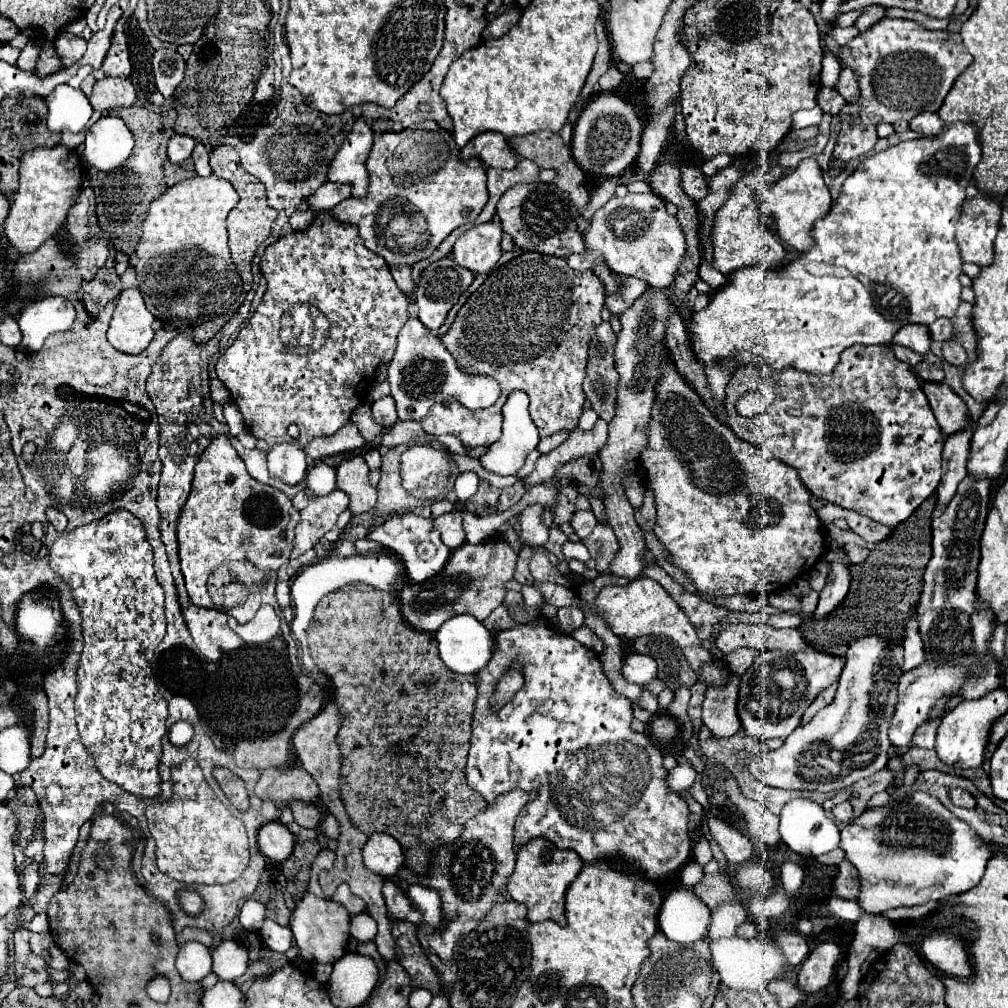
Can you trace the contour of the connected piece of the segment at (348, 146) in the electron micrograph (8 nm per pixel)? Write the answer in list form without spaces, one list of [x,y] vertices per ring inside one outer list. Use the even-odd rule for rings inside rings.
[[[358,118],[352,134],[348,134],[348,138],[344,140],[344,146],[338,150],[332,162],[332,170],[328,172],[330,182],[352,184],[352,196],[358,198],[368,192],[370,174],[366,170],[366,160],[372,150],[372,138],[372,128],[362,118]]]

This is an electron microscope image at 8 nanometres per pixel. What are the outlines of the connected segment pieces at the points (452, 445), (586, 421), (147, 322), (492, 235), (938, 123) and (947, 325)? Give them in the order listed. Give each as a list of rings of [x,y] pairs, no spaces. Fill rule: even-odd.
[[[442,435],[437,440],[450,452],[450,454],[466,454],[468,448],[462,446],[462,442],[453,435]]]
[[[592,408],[590,410],[584,410],[582,416],[580,416],[580,422],[578,422],[578,430],[582,430],[582,432],[592,430],[592,426],[596,424],[596,420],[598,420],[598,414]]]
[[[138,288],[120,292],[108,328],[110,344],[124,354],[140,354],[152,342],[156,318],[148,312]]]
[[[500,220],[476,224],[456,240],[452,248],[452,258],[474,274],[489,273],[502,256],[500,240]]]
[[[920,112],[916,118],[910,120],[910,128],[920,136],[936,136],[944,130],[944,122],[936,112]]]
[[[938,318],[930,328],[930,336],[932,340],[950,340],[954,336],[954,324],[952,318]]]

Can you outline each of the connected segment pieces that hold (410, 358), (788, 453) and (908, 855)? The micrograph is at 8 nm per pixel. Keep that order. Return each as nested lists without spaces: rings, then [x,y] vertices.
[[[408,318],[404,328],[400,330],[398,348],[388,368],[388,382],[392,388],[392,398],[396,400],[396,406],[398,406],[400,420],[422,420],[428,414],[432,404],[448,396],[458,398],[470,410],[488,408],[500,396],[500,386],[494,378],[466,376],[456,366],[454,358],[444,348],[440,338],[432,334],[432,330],[424,328],[418,318]]]
[[[850,346],[848,350],[842,352],[842,358],[838,362],[838,366],[830,372],[830,374],[806,374],[806,372],[800,372],[792,366],[780,370],[780,372],[774,372],[774,384],[776,384],[776,398],[774,402],[766,408],[764,414],[756,414],[752,418],[742,418],[738,412],[736,412],[736,402],[750,390],[756,390],[754,386],[760,384],[760,370],[764,370],[764,366],[758,366],[756,362],[750,362],[746,366],[740,366],[734,374],[732,374],[732,380],[728,382],[728,388],[726,388],[726,414],[728,414],[728,426],[734,430],[734,434],[738,438],[742,438],[744,442],[750,442],[752,446],[760,448],[760,450],[766,450],[770,454],[774,454],[780,462],[788,464],[788,466],[794,466],[800,474],[800,480],[804,482],[804,486],[818,498],[822,500],[828,500],[828,502],[834,502],[834,504],[840,504],[844,508],[852,508],[884,526],[890,526],[894,528],[896,524],[900,524],[902,520],[906,520],[938,486],[940,482],[940,476],[942,476],[942,450],[944,450],[944,434],[930,410],[930,404],[928,404],[928,398],[926,394],[922,392],[922,386],[920,386],[920,380],[918,376],[912,372],[912,368],[906,364],[906,362],[900,362],[894,358],[892,350],[888,346]]]
[[[914,794],[916,810],[934,810],[948,826],[948,846],[944,852],[924,848],[924,846],[908,846],[904,850],[890,850],[884,840],[880,840],[882,824],[876,818],[876,812],[866,810],[856,824],[864,826],[860,832],[852,832],[852,822],[842,828],[840,848],[846,852],[846,858],[860,870],[860,898],[858,904],[870,914],[884,914],[898,906],[914,906],[926,904],[930,900],[944,900],[952,894],[966,892],[974,888],[984,876],[984,868],[988,858],[992,856],[992,846],[986,844],[968,824],[962,820],[956,822],[956,816],[948,812],[938,800],[928,794]]]

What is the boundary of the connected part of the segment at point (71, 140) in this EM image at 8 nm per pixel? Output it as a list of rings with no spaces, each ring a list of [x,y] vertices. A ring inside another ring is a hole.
[[[62,132],[62,140],[60,144],[64,144],[66,148],[76,148],[78,144],[84,142],[84,132],[80,134],[72,134],[72,132]]]

